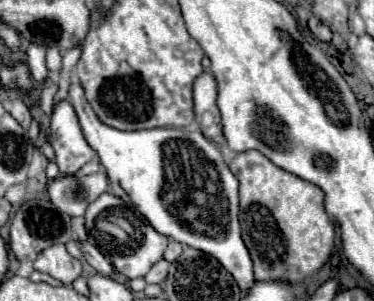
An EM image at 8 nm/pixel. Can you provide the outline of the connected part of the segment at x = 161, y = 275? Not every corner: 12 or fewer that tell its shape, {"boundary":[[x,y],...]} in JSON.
{"boundary":[[158,261],[148,273],[146,283],[162,283],[170,263]]}

